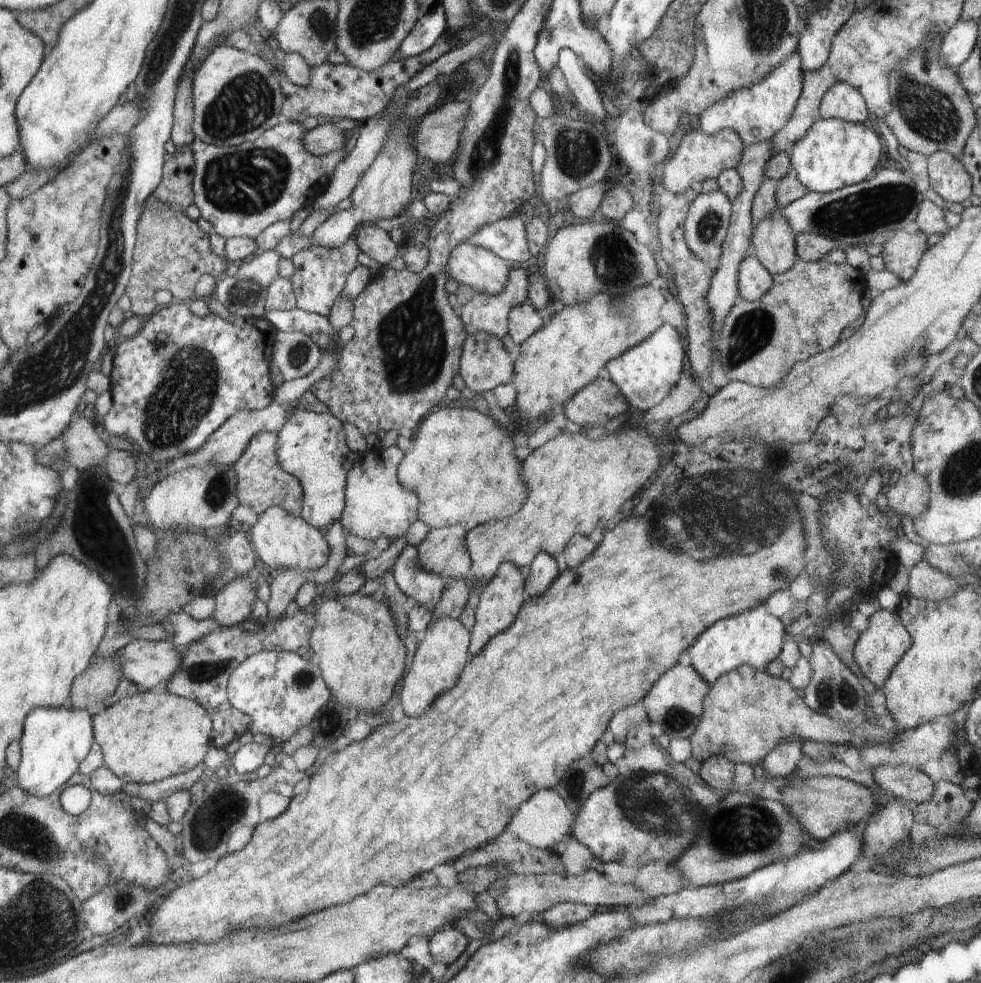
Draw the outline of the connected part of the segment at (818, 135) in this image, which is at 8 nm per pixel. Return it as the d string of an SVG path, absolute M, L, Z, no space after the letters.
M817 118L805 139L788 150L791 172L808 192L830 193L866 181L882 156L880 140L872 130L839 119Z

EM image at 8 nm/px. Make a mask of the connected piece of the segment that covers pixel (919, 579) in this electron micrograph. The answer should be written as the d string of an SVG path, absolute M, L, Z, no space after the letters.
M920 561L909 570L908 596L924 601L942 601L958 592L959 580Z

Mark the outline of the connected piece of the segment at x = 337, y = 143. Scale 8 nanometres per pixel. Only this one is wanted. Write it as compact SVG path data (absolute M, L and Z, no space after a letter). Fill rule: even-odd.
M320 124L312 130L308 130L305 135L305 148L315 156L325 156L345 148L346 132L331 124Z

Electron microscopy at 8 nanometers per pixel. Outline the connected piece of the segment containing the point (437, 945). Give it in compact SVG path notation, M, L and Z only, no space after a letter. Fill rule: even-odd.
M443 928L429 940L429 952L434 963L450 965L455 962L466 949L470 939L458 928Z

